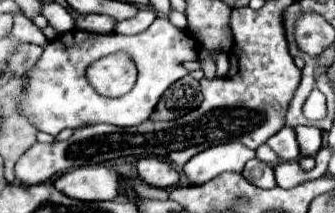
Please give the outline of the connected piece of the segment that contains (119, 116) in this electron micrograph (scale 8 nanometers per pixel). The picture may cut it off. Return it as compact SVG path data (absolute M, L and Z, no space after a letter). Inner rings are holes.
M157 17L147 31L133 37L115 33L97 35L79 29L63 33L45 45L39 63L27 73L27 87L23 91L23 111L37 129L51 135L57 135L67 127L77 129L95 123L109 123L119 127L139 125L141 121L147 121L151 117L157 101L167 91L167 87L187 75L183 63L187 59L197 59L197 49L199 45L189 35L189 31L177 29L167 17ZM115 51L127 51L133 57L139 75L135 87L127 95L109 99L95 93L95 89L85 79L85 69L93 61Z

